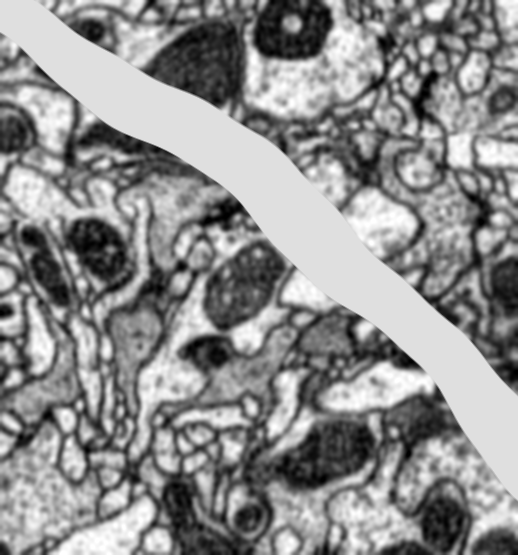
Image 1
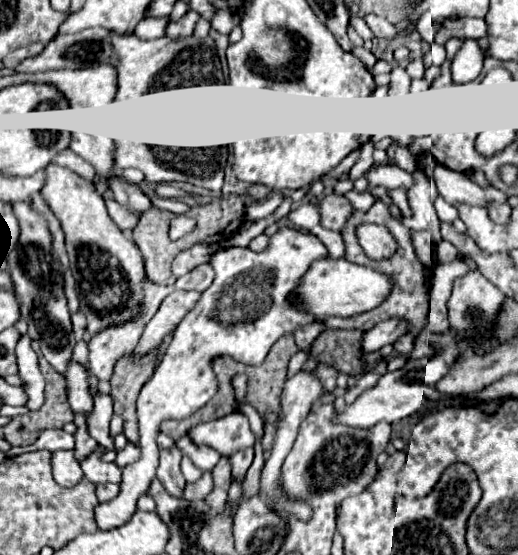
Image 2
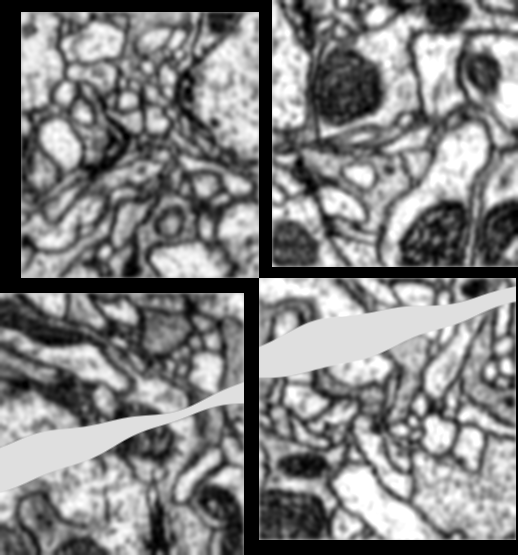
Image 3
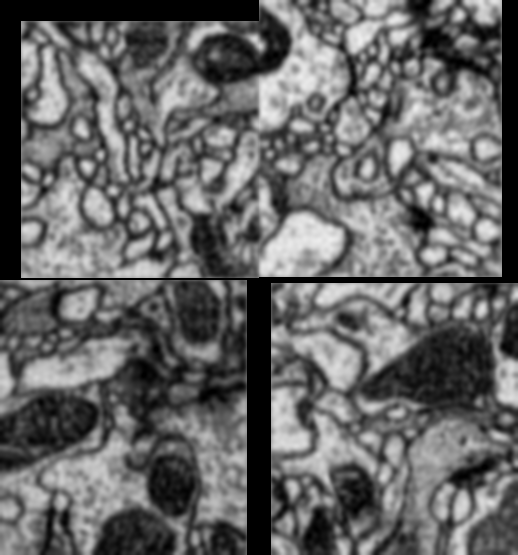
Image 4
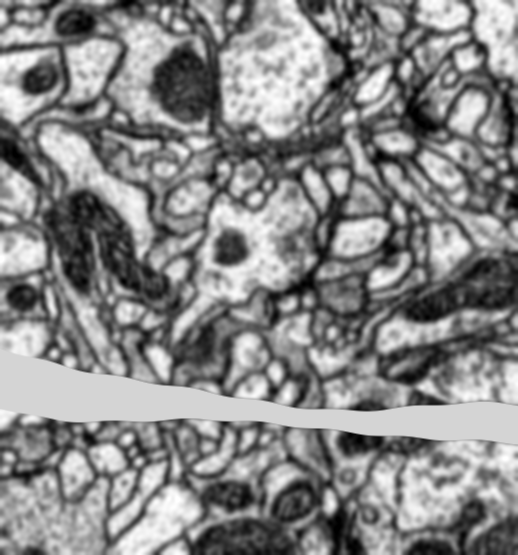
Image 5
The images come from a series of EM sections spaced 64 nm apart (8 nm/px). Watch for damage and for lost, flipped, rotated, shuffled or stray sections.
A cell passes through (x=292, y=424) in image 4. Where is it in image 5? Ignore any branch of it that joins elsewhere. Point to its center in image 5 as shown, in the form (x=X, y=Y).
(x=15, y=84)

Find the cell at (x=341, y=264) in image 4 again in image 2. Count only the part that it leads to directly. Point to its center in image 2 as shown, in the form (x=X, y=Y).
(x=411, y=300)

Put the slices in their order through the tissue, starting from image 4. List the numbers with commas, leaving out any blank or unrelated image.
4, 1, 2, 3, 5

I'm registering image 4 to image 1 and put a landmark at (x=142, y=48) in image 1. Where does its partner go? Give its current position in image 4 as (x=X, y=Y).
(x=399, y=342)

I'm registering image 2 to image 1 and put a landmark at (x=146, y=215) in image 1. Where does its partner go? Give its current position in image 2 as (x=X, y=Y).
(x=142, y=239)

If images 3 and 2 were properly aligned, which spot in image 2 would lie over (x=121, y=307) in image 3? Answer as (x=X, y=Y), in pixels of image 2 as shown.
(x=392, y=328)

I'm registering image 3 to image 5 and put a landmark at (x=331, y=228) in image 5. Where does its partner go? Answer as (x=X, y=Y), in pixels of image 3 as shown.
(x=200, y=251)

